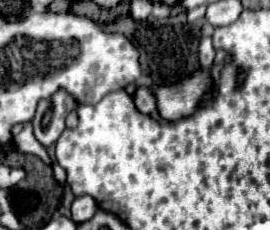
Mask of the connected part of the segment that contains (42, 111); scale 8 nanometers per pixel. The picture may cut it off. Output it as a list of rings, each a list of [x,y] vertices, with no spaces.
[[[58,90],[50,100],[42,100],[38,104],[32,124],[34,124],[34,136],[44,148],[52,146],[60,138],[60,134],[66,128],[64,118],[76,106],[78,106],[76,100],[68,96],[64,90]]]

